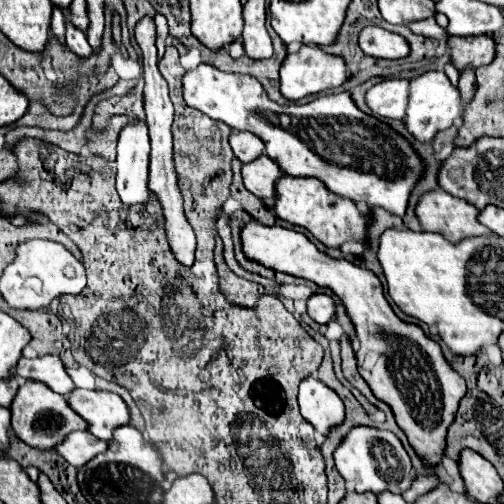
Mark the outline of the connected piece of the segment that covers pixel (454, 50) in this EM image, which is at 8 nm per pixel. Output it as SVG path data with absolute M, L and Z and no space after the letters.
M466 36L466 38L448 38L448 50L450 50L450 62L456 66L456 70L462 74L466 68L480 68L482 64L490 64L494 56L494 44L488 36Z

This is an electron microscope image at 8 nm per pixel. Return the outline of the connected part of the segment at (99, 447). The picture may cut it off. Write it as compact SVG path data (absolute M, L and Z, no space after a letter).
M70 432L70 436L66 436L54 450L74 468L84 466L88 460L92 460L92 456L98 456L100 452L104 452L104 448L108 448L108 442L104 440L96 440L90 432Z

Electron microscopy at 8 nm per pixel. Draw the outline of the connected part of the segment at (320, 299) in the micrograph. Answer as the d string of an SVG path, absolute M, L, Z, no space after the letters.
M314 294L308 300L308 316L318 324L328 324L336 318L336 304L326 294Z

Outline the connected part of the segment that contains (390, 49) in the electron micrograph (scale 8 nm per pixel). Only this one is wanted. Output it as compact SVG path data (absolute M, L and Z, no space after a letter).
M368 26L360 32L358 44L364 54L374 56L374 58L406 58L410 48L408 42L400 34L392 34L380 26Z

